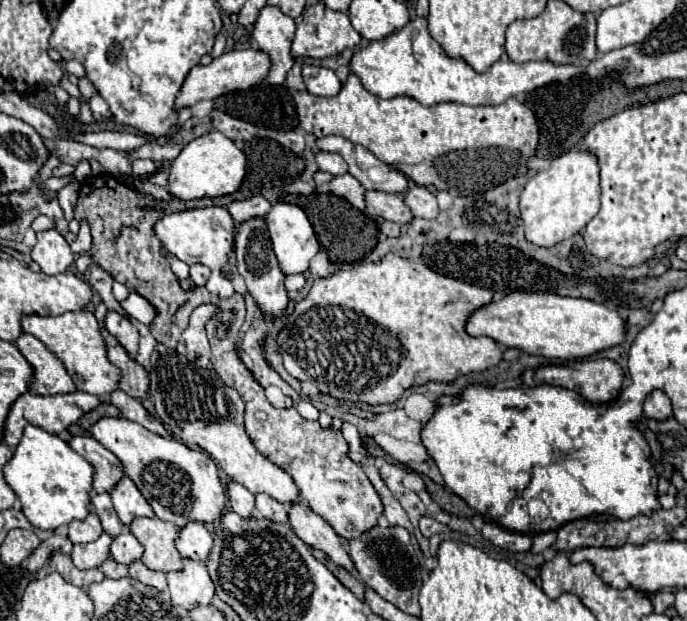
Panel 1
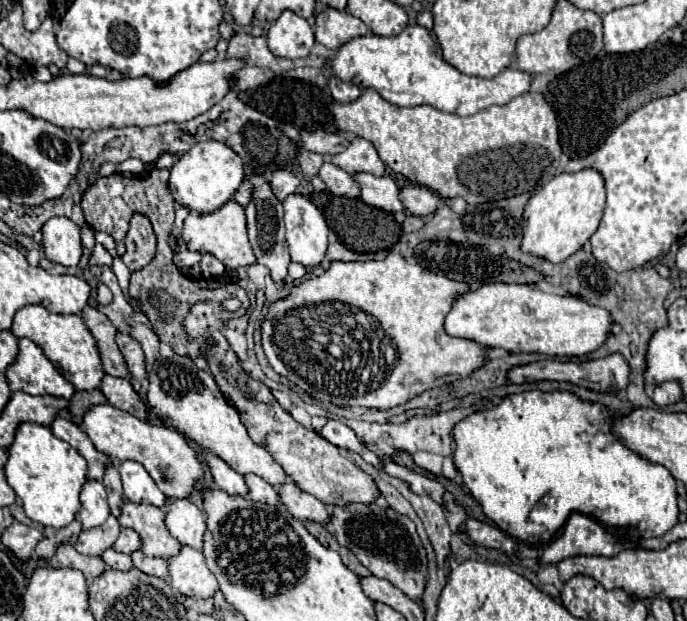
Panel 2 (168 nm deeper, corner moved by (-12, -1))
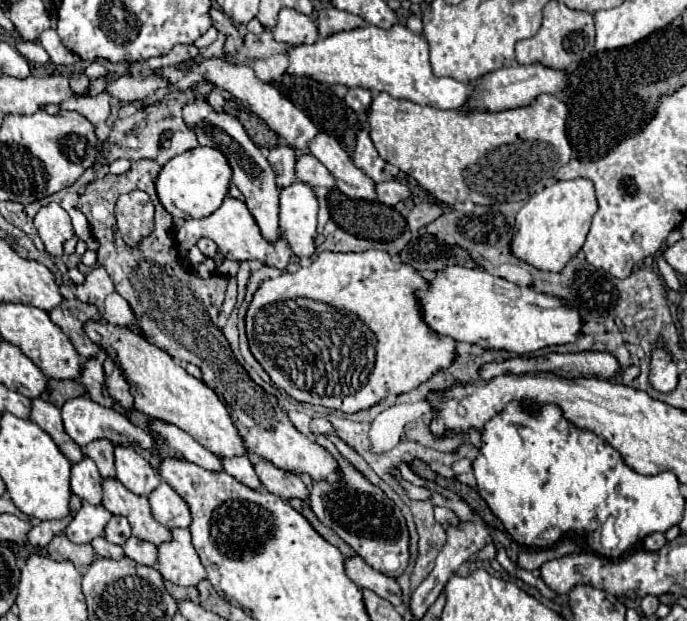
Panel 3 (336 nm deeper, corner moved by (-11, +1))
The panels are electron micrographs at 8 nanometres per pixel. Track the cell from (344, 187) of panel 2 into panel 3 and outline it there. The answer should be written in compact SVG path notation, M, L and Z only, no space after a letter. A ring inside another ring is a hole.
M301 155L297 159L295 171L297 171L297 179L303 183L309 183L313 187L335 189L335 179L331 179L327 167L323 167L323 163L319 163L319 159L315 159L313 155Z

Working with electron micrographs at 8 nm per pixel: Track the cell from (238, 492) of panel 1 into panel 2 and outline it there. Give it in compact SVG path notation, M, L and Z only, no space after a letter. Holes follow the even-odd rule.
M204 453L204 463L208 465L212 477L214 477L214 483L224 489L226 493L240 493L240 495L246 495L248 493L248 487L244 485L244 477L240 473L236 473L226 461L222 461L218 455L214 453Z

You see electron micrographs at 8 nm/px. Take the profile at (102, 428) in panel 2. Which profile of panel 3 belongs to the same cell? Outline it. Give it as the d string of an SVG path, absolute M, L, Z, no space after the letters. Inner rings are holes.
M89 397L69 399L69 401L63 405L61 415L63 415L63 425L65 425L67 435L69 435L75 443L79 443L81 447L85 447L87 443L91 443L91 441L95 441L95 439L109 439L113 445L125 445L125 447L137 445L137 447L141 447L141 449L145 449L145 451L157 447L155 437L153 437L147 429L143 429L143 427L139 427L139 425L133 425L123 413L119 413L119 411L115 411L115 409L109 409L109 407L103 407L103 405L95 403L95 401L89 399Z

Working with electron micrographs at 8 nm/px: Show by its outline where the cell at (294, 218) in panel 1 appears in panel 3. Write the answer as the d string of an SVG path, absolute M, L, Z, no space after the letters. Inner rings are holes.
M295 181L281 191L281 235L289 243L293 255L311 257L317 237L317 199L307 183Z

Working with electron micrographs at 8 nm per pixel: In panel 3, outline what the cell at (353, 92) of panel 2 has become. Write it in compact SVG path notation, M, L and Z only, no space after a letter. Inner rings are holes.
M351 87L345 95L345 103L355 111L355 113L365 113L369 103L371 103L371 93L361 87Z

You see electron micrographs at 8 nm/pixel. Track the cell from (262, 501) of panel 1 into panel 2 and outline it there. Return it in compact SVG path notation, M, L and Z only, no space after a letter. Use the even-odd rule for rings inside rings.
M248 473L244 475L244 481L246 481L246 487L248 487L248 495L254 499L254 501L260 501L260 503L268 503L268 505L280 505L280 499L278 499L278 491L266 483L262 477L254 475L254 473Z

